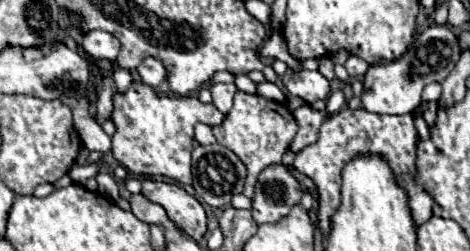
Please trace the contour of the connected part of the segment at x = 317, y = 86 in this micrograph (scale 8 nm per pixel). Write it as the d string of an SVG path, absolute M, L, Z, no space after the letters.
M318 70L294 72L290 76L290 80L286 82L286 88L292 96L298 96L308 104L312 104L316 100L324 100L330 94L330 82Z

